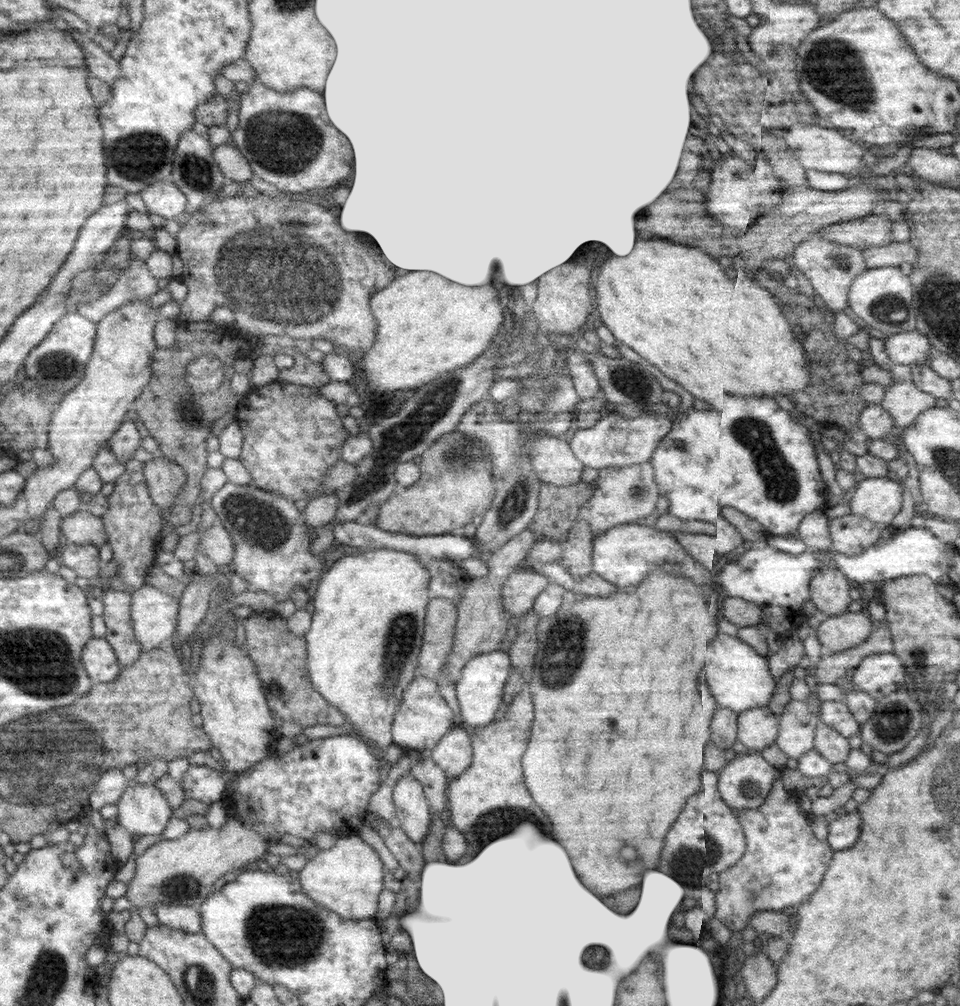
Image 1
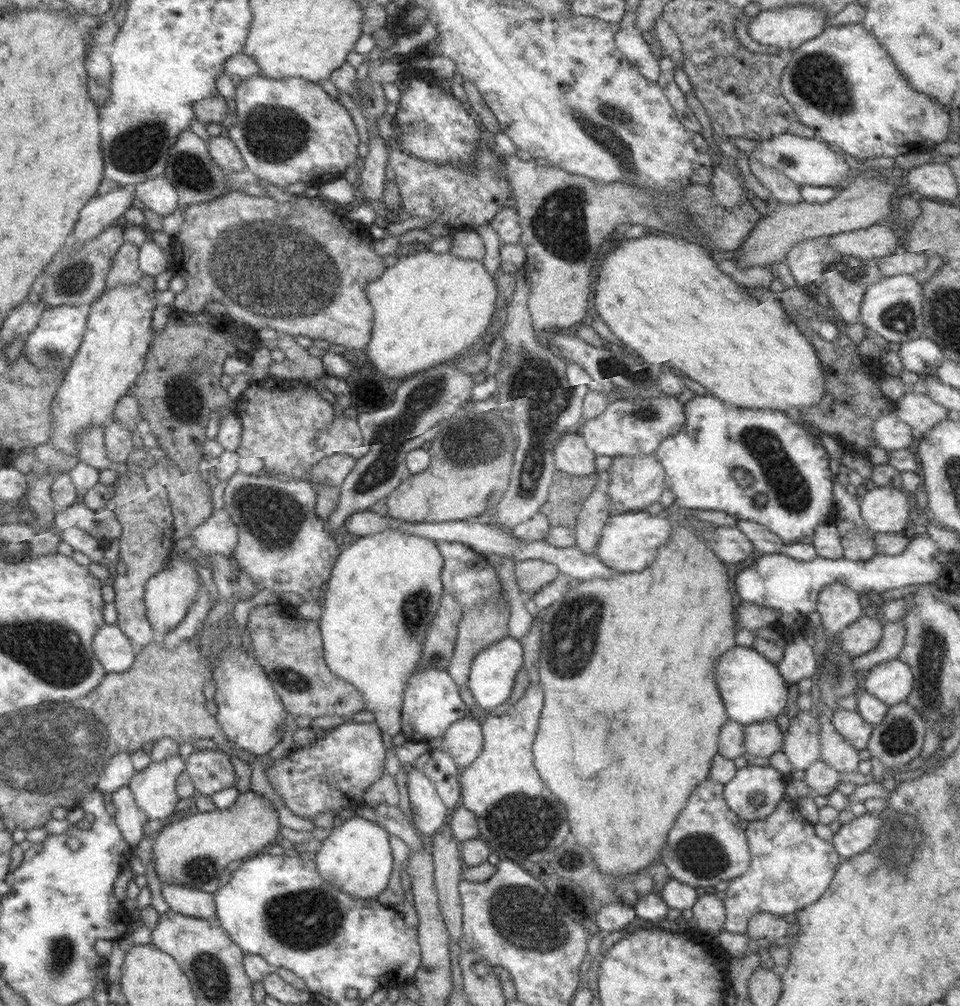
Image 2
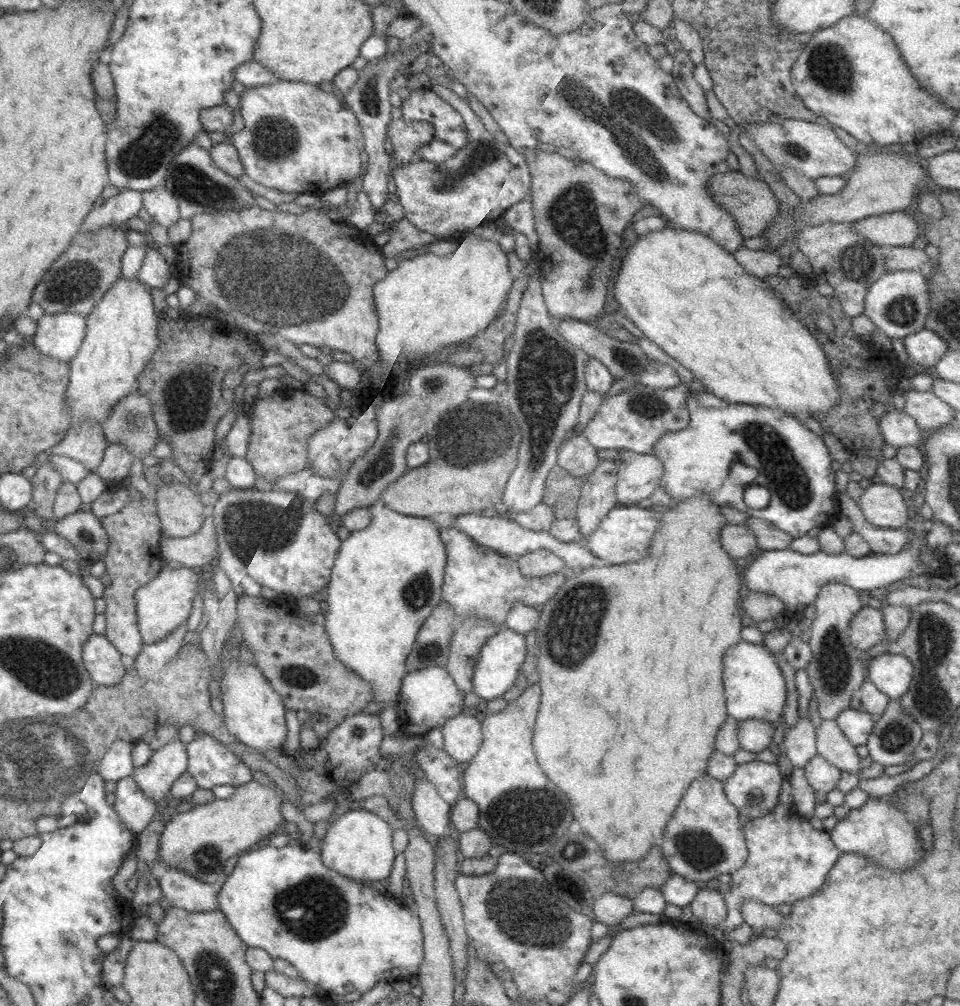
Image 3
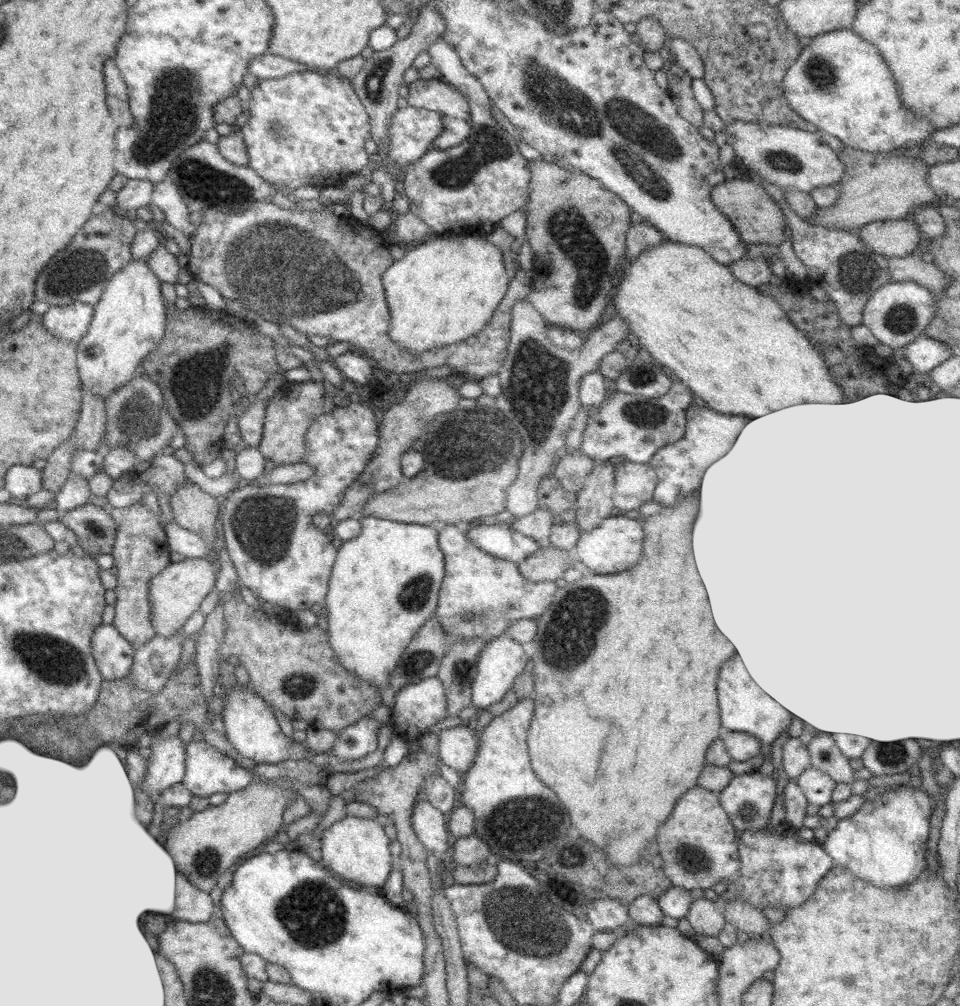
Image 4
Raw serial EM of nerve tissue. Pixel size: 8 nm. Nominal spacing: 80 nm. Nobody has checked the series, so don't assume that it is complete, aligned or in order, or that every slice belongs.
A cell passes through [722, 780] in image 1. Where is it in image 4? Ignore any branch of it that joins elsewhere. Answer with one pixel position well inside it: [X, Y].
[749, 799]

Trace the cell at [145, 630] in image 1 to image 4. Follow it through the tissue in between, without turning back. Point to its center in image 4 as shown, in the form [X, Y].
[176, 594]

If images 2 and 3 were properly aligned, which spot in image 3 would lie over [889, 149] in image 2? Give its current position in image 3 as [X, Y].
[903, 137]

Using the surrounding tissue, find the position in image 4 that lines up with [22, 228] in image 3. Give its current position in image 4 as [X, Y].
[28, 219]

